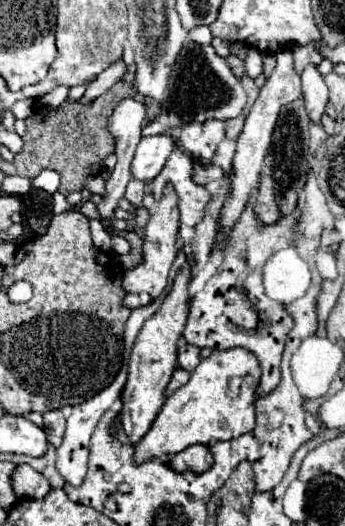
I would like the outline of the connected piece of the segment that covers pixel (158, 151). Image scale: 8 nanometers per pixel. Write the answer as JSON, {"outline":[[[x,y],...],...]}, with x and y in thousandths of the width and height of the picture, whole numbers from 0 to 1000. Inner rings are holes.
{"outline":[[[490,255],[420,259],[397,278],[397,289],[380,312],[380,331],[397,342],[438,346],[478,316],[490,293],[501,289],[501,278],[513,278],[513,266]]]}

